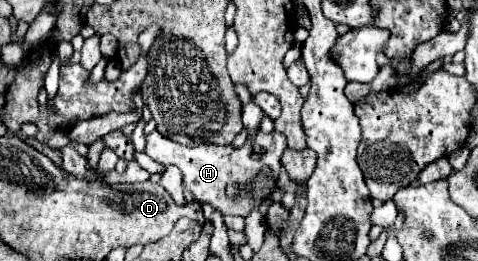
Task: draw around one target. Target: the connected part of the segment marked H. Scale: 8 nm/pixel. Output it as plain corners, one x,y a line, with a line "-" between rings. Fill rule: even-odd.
156,129
148,135
148,143
146,143
146,151
150,153
150,157
162,165
176,165
180,167
182,175
184,175
184,187
200,201
200,203
210,203
214,209
218,209
222,215
240,215
246,217
248,215
248,207
250,199
240,197
238,201
228,199
226,195
226,187
230,183
240,183
246,185
264,165
268,165
274,173
274,177
278,177
282,173
282,161
280,157
284,155
284,151
288,149
286,143
286,135
272,131
272,133
262,133
258,131
256,135
250,137
250,141
246,141
242,147
220,147
220,145
196,145
196,147
184,147
180,143
174,143
172,139
166,139
162,133
158,133

